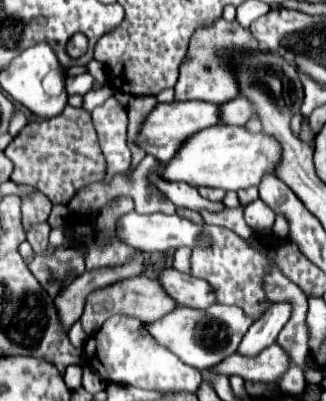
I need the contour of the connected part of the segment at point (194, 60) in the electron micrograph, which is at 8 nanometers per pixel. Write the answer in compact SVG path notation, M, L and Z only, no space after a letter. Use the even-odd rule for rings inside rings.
M219 19L213 27L207 29L197 29L191 37L189 43L189 61L185 65L181 65L179 69L179 79L175 85L175 101L207 101L207 103L225 103L229 99L235 99L239 95L239 85L235 81L235 75L229 67L229 59L233 55L233 51L241 51L241 49L257 49L259 43L257 39L243 29L237 21L227 23L225 19Z

